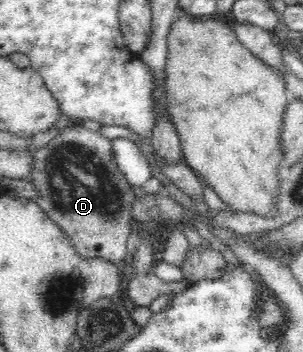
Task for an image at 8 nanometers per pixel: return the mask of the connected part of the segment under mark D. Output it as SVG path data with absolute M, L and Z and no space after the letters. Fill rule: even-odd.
M81 123L62 126L62 130L46 145L40 147L35 155L32 182L36 184L40 196L36 203L45 214L70 239L73 250L85 259L103 259L114 264L126 264L128 251L126 242L131 234L132 217L130 211L139 195L118 169L112 155L112 141L103 137L99 131L92 131Z

